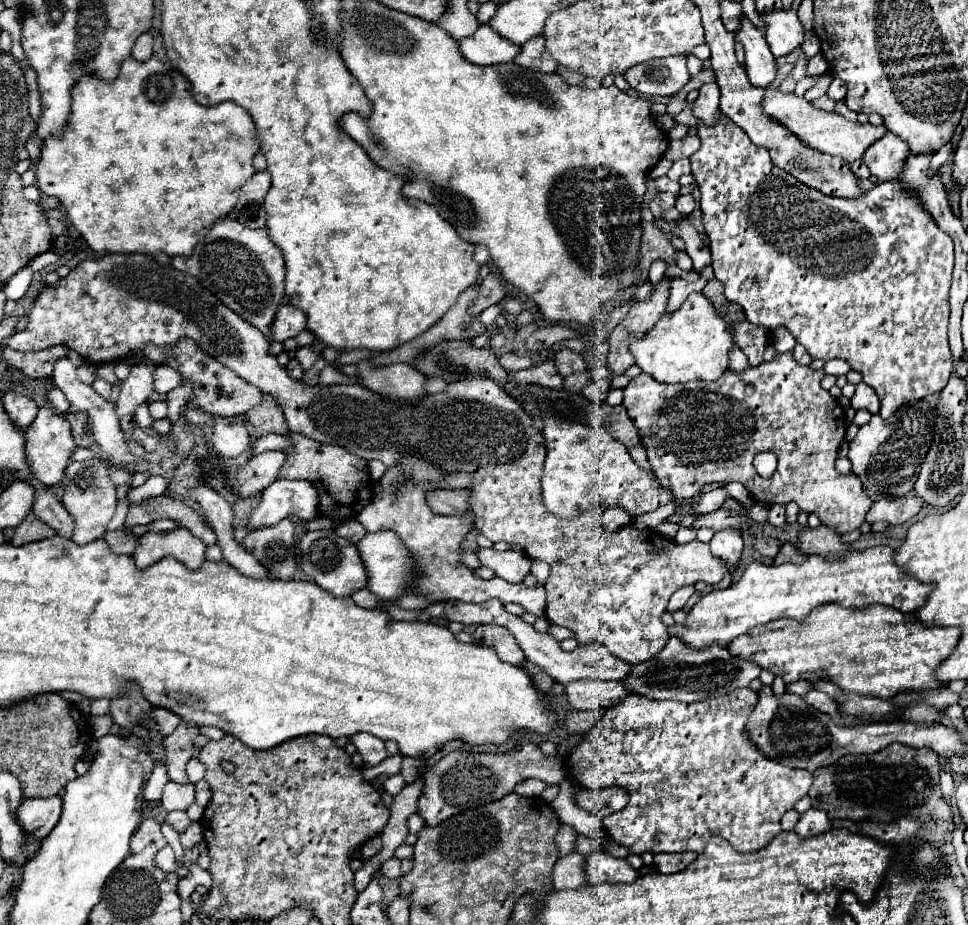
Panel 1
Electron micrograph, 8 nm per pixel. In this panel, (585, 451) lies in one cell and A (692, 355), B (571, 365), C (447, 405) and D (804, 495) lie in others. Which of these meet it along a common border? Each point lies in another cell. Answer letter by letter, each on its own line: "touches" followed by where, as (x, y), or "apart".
A: apart
B: apart
C: touches (541, 489)
D: touches (663, 486)

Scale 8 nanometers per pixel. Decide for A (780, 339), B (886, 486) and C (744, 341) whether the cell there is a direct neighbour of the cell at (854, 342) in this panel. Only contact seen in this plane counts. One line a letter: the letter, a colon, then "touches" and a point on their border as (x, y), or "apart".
A: touches (788, 330)
B: touches (899, 409)
C: touches (758, 324)

